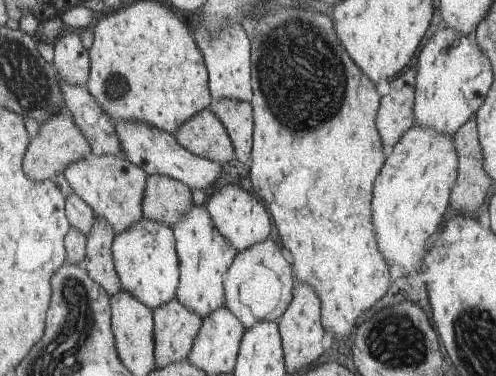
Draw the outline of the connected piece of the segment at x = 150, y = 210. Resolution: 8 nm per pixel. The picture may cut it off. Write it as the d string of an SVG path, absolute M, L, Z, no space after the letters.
M150 175L144 194L144 216L173 226L193 206L191 187L167 175Z

